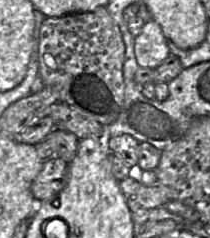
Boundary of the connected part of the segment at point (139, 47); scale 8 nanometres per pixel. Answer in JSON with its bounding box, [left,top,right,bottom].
[134,20,171,69]

